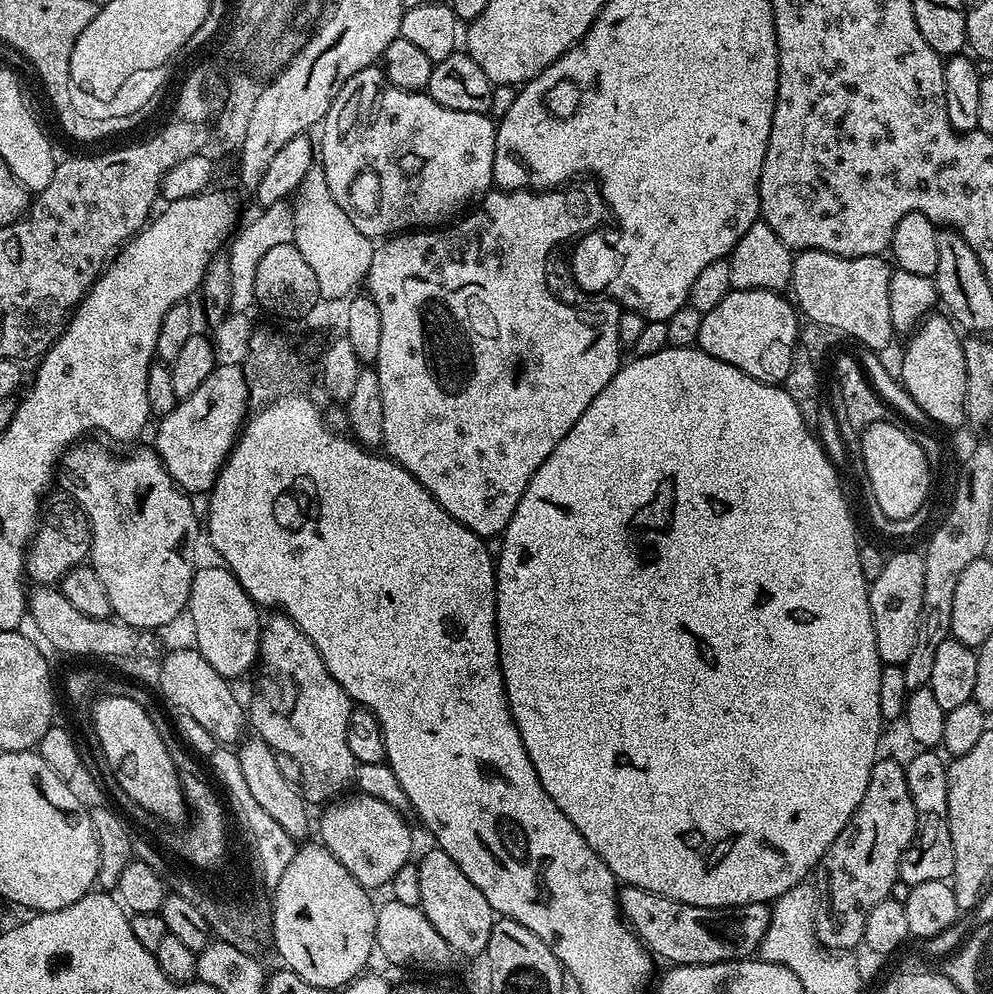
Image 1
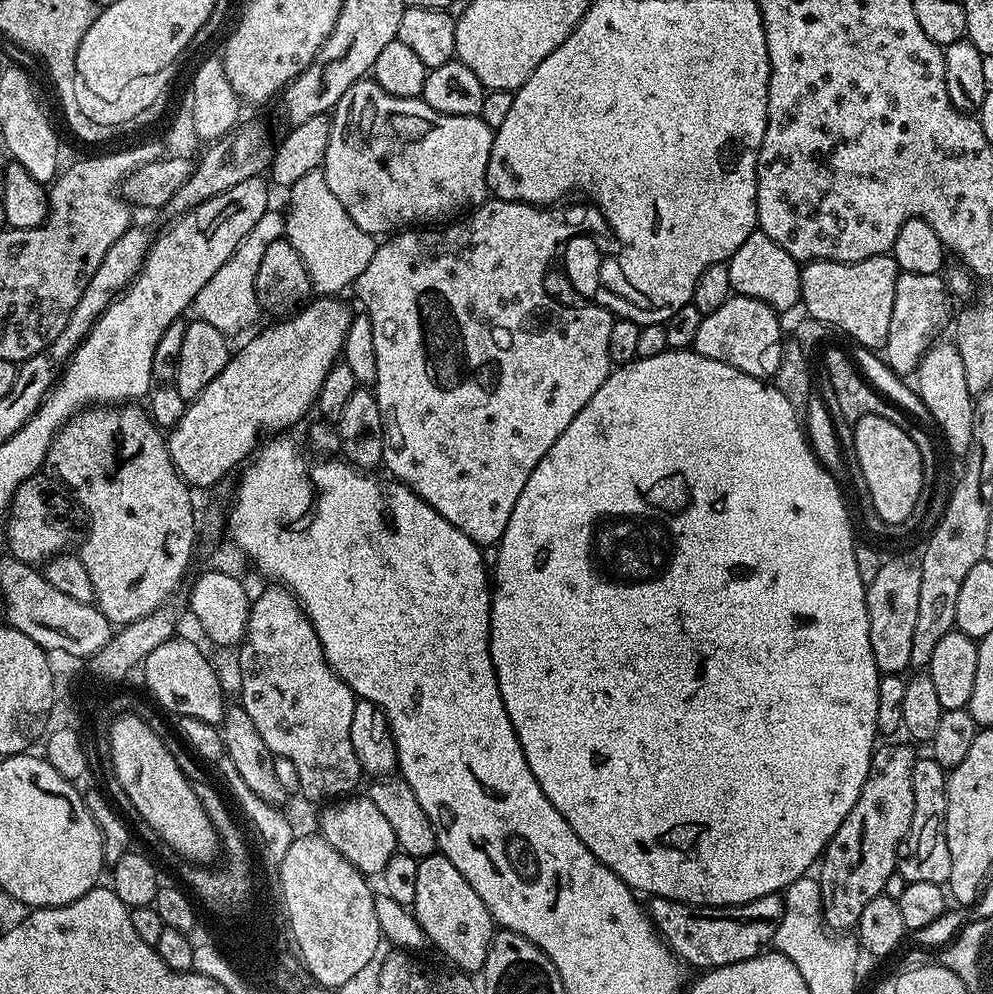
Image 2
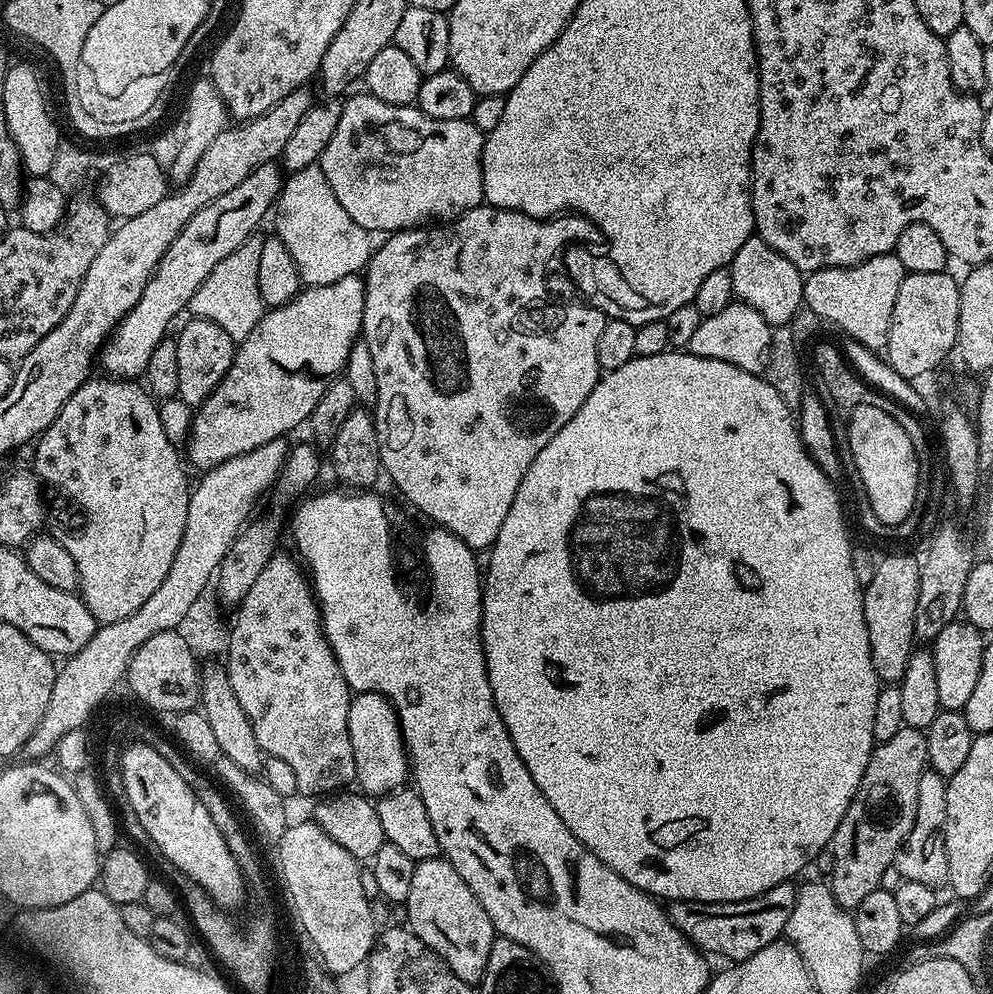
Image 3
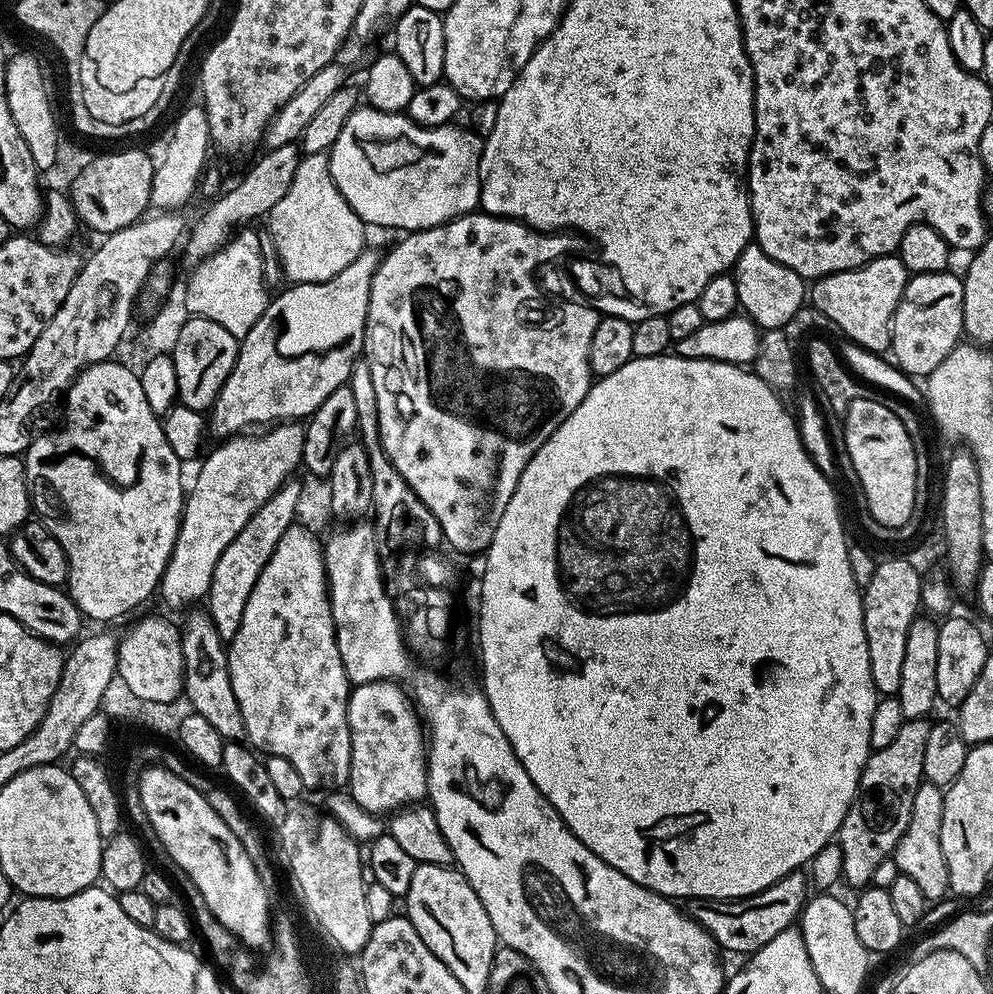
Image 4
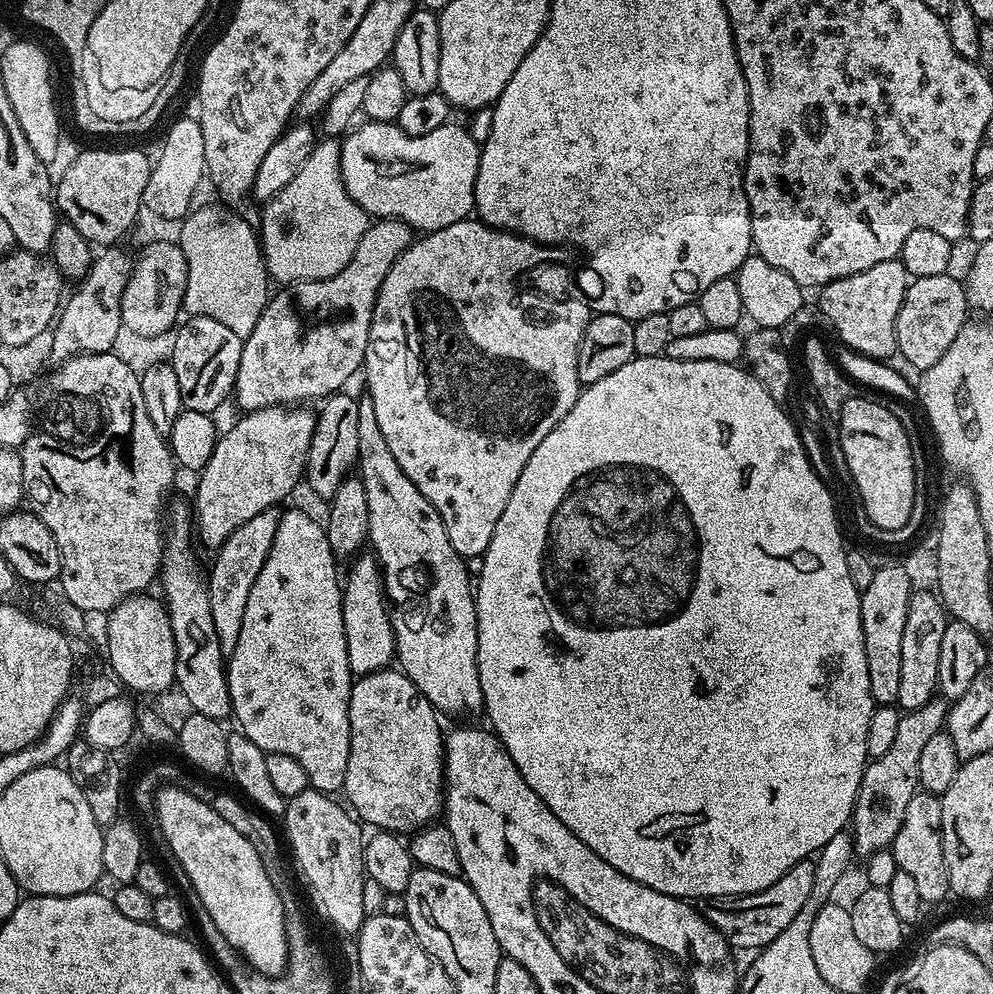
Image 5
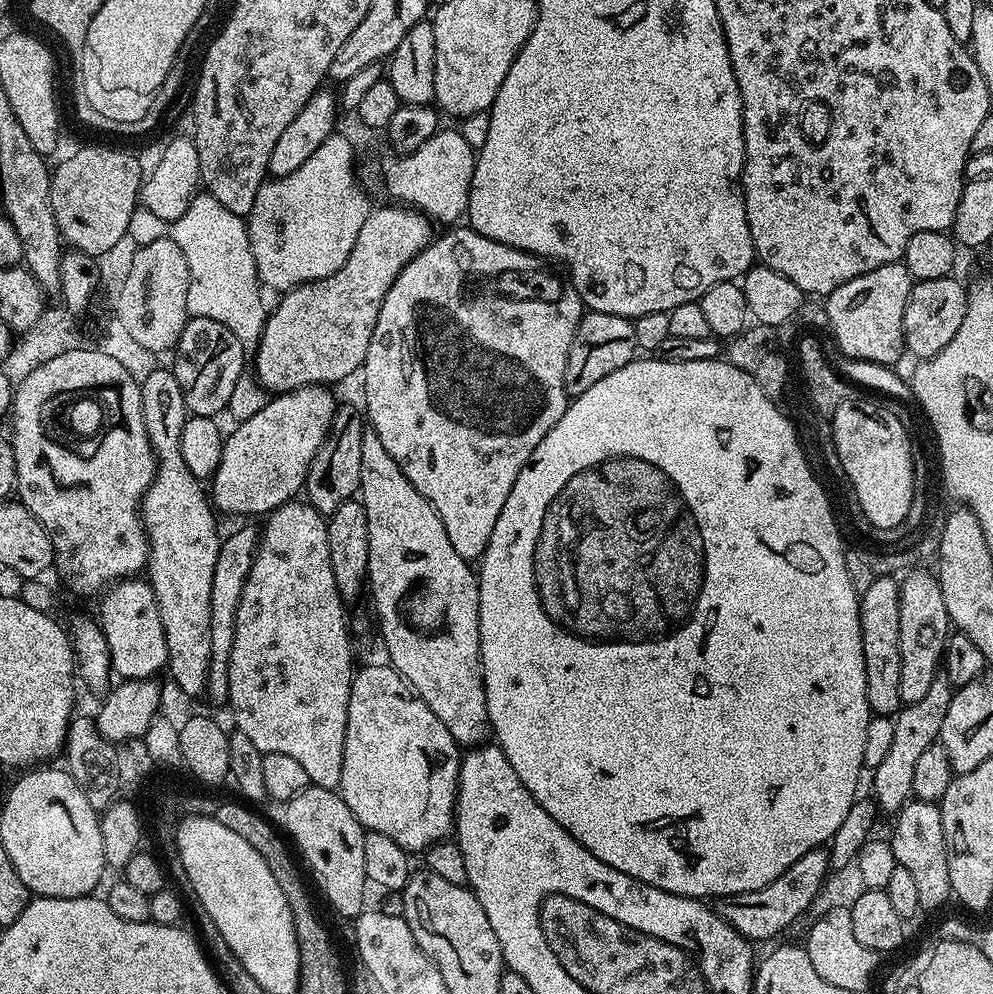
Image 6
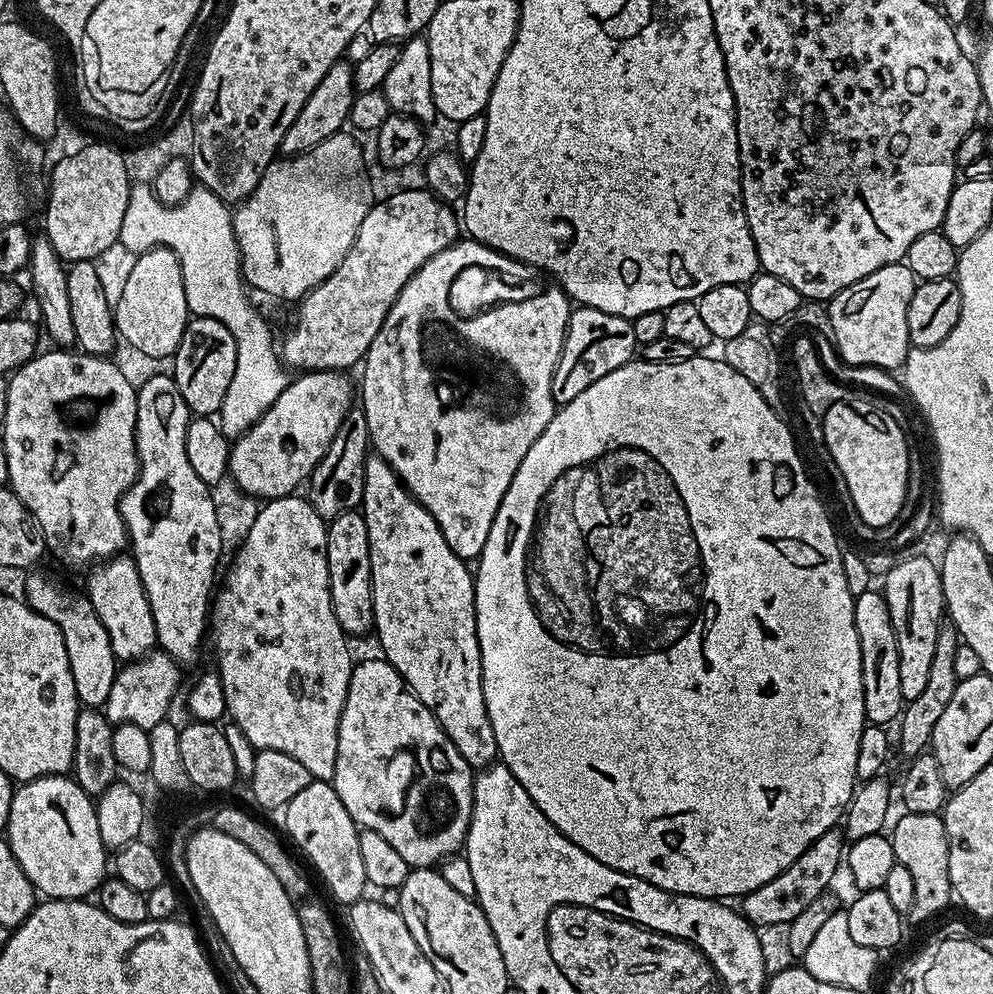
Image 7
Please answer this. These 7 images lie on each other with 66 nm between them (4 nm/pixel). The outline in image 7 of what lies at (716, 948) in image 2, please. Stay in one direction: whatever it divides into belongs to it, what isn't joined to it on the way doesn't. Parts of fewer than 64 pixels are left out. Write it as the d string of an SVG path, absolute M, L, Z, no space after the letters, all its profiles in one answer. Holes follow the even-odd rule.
M833 830L822 834L822 838L810 842L810 846L806 846L806 850L799 856L798 862L782 870L782 874L778 874L774 882L766 882L766 886L758 886L758 890L743 896L738 904L739 911L744 913L744 917L753 926L761 926L760 924L765 924L768 928L774 927L775 924L788 926L812 902L828 892L834 870L845 863L845 860L846 837L843 831Z

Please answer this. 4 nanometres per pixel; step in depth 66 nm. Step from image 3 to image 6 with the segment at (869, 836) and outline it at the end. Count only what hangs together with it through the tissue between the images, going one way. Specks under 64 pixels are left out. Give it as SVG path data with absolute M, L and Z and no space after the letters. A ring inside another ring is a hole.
M938 674L930 685L930 691L913 704L905 704L894 717L894 742L882 762L871 773L871 799L881 813L895 814L908 803L912 796L914 782L914 766L918 757L926 751L926 746L937 743L942 730L942 722L946 719L946 709L950 707L953 694L952 683L943 674Z

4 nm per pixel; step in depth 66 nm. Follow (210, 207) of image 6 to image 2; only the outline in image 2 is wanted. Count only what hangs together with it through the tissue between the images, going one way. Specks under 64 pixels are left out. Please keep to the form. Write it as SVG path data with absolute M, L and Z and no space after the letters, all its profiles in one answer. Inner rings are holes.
M270 210L262 214L262 218L258 218L258 226L254 226L254 230L250 230L250 234L242 238L238 250L230 254L226 266L218 269L218 274L214 274L214 278L210 278L210 282L206 282L202 290L198 290L194 305L195 319L206 321L214 326L214 330L223 332L229 338L235 337L235 332L250 327L255 322L256 315L260 316L262 312L255 294L255 278L258 276L262 254L272 242L282 239L285 239L284 212Z

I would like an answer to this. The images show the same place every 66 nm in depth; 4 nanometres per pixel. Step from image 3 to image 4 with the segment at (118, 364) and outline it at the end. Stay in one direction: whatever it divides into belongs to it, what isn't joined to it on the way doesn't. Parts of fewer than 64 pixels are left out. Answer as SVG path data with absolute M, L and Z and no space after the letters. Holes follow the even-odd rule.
M299 143L269 148L263 154L265 156L258 157L253 162L252 169L225 196L215 197L217 200L201 214L200 221L193 228L191 225L182 244L189 265L195 266L205 260L211 252L216 252L223 244L227 244L237 230L251 225L248 224L251 220L256 220L259 216L260 219L267 217L270 209L282 199L282 194L290 190L290 182L294 182L294 174L298 170L302 155Z

